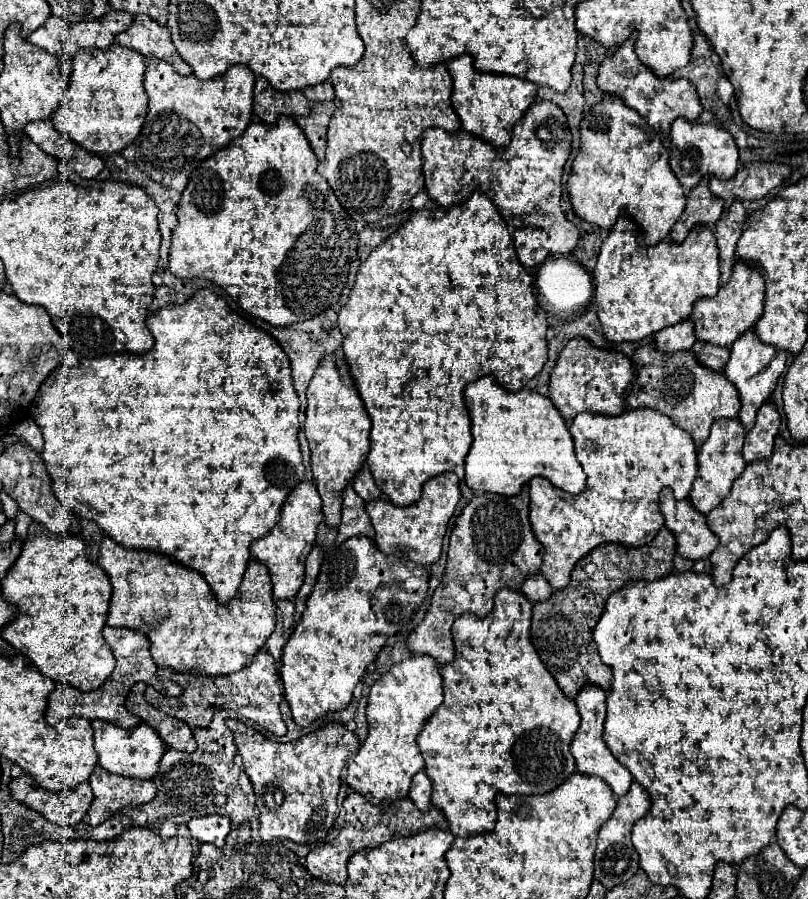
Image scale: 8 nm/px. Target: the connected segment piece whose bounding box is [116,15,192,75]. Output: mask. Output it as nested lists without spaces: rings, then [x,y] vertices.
[[[140,15],[128,31],[116,35],[116,41],[122,47],[134,49],[138,53],[142,53],[144,57],[156,57],[156,59],[164,59],[166,63],[170,63],[180,75],[190,75],[192,67],[188,63],[184,63],[180,59],[180,55],[176,53],[176,47],[170,41],[170,31],[168,27],[158,25],[156,21],[152,21],[146,15]]]

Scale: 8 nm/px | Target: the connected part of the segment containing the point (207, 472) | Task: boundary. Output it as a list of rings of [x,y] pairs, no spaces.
[[[200,289],[184,305],[162,307],[160,311],[152,313],[146,319],[146,327],[150,329],[154,337],[154,347],[146,355],[114,353],[102,359],[82,359],[78,367],[69,369],[62,366],[58,369],[56,376],[42,383],[42,387],[36,393],[34,409],[32,409],[32,415],[38,415],[38,425],[44,435],[42,461],[46,465],[46,471],[52,477],[56,497],[70,511],[82,517],[80,519],[82,539],[90,547],[88,559],[92,563],[96,563],[98,559],[98,547],[102,541],[102,531],[104,531],[110,539],[118,541],[124,549],[138,549],[138,551],[144,549],[144,551],[160,553],[176,563],[182,563],[188,569],[198,571],[206,579],[210,589],[214,591],[216,599],[224,605],[238,593],[246,565],[250,561],[250,543],[272,531],[272,527],[280,519],[280,509],[286,497],[304,479],[302,453],[298,445],[300,399],[292,385],[290,363],[282,347],[274,343],[274,337],[270,337],[262,329],[242,319],[236,311],[232,311],[226,305],[222,297],[218,297],[210,289]]]

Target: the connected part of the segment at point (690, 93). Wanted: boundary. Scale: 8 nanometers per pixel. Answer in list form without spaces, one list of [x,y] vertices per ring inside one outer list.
[[[630,37],[622,47],[618,47],[614,53],[606,53],[596,79],[600,91],[606,95],[616,95],[628,105],[630,109],[636,109],[650,127],[660,135],[662,141],[666,141],[670,125],[674,119],[682,117],[688,121],[696,121],[702,113],[702,105],[696,93],[696,87],[686,79],[656,79],[654,73],[640,63],[640,59],[634,53],[634,37]]]

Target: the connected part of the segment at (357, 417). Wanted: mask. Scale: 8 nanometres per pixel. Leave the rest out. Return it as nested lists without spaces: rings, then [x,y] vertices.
[[[326,355],[310,381],[304,435],[310,445],[310,467],[316,489],[324,503],[324,523],[336,527],[340,523],[342,491],[350,485],[350,479],[354,479],[354,475],[366,465],[370,447],[370,417],[366,415],[364,403],[352,383],[348,365],[342,355]]]

